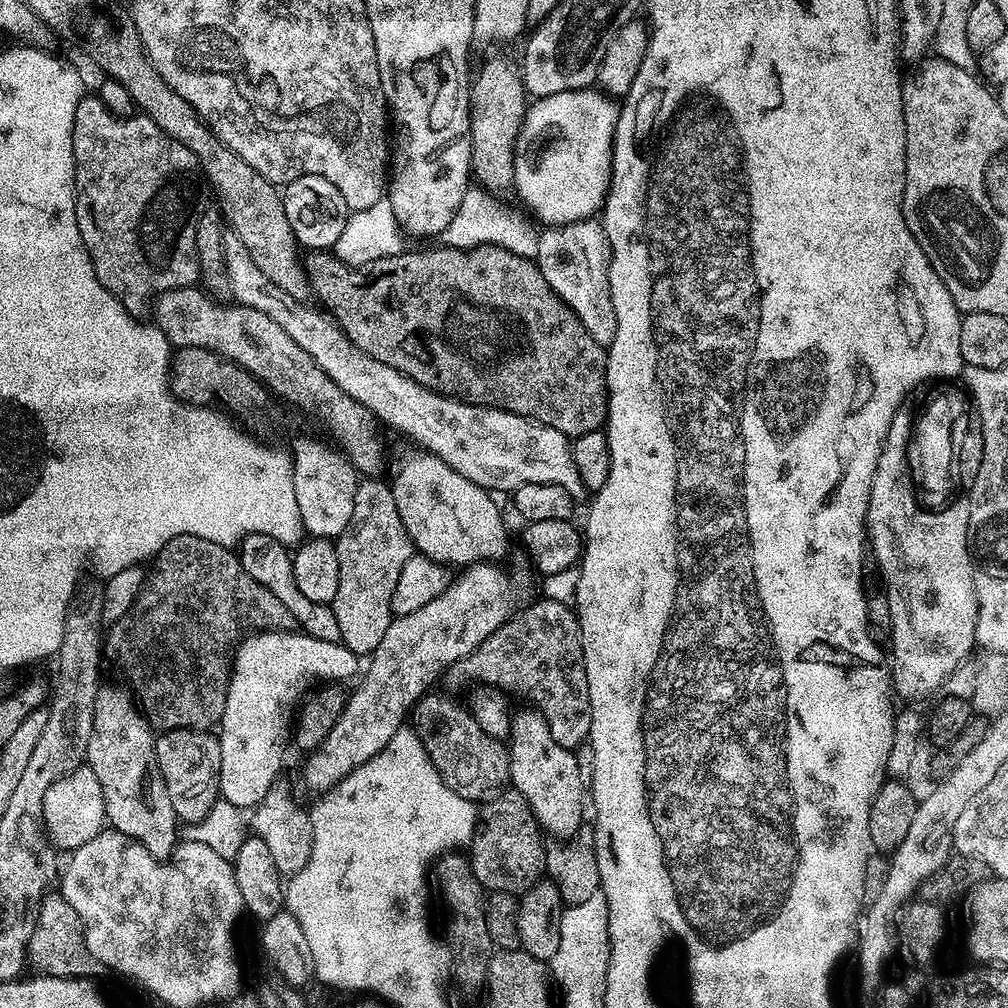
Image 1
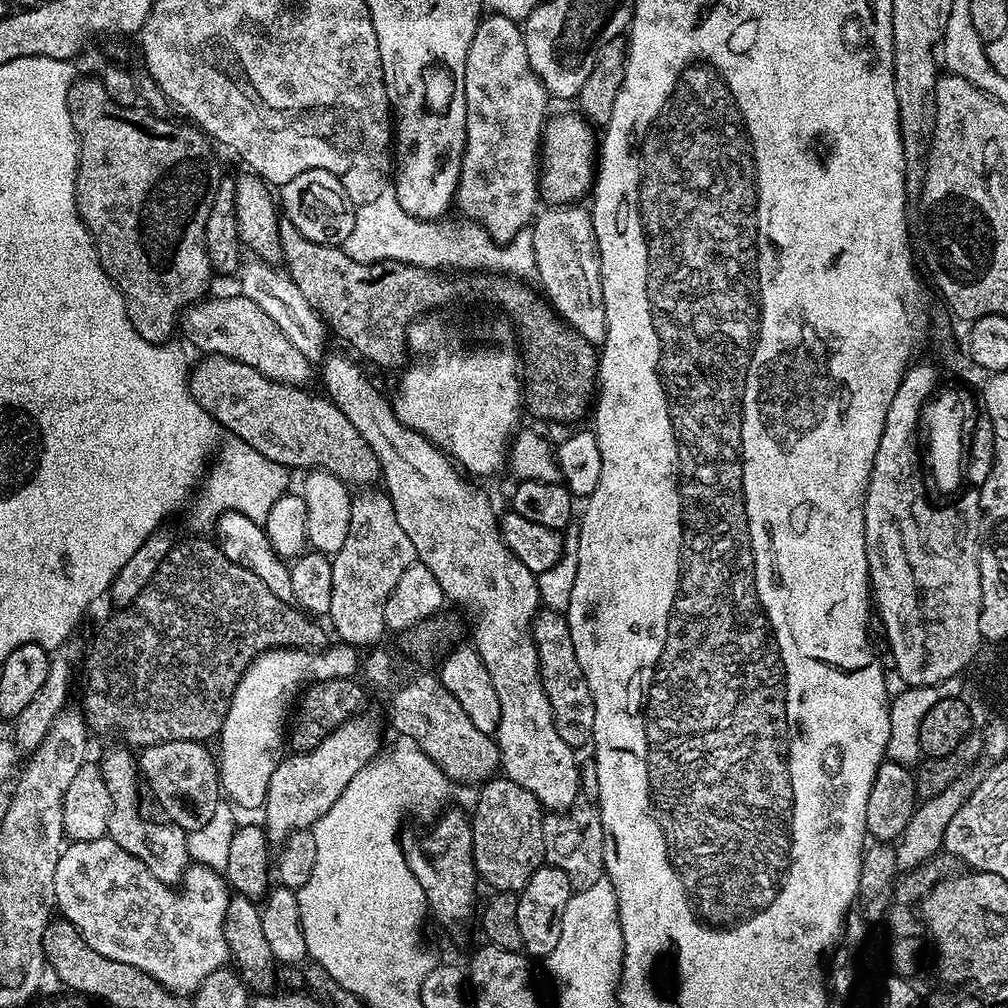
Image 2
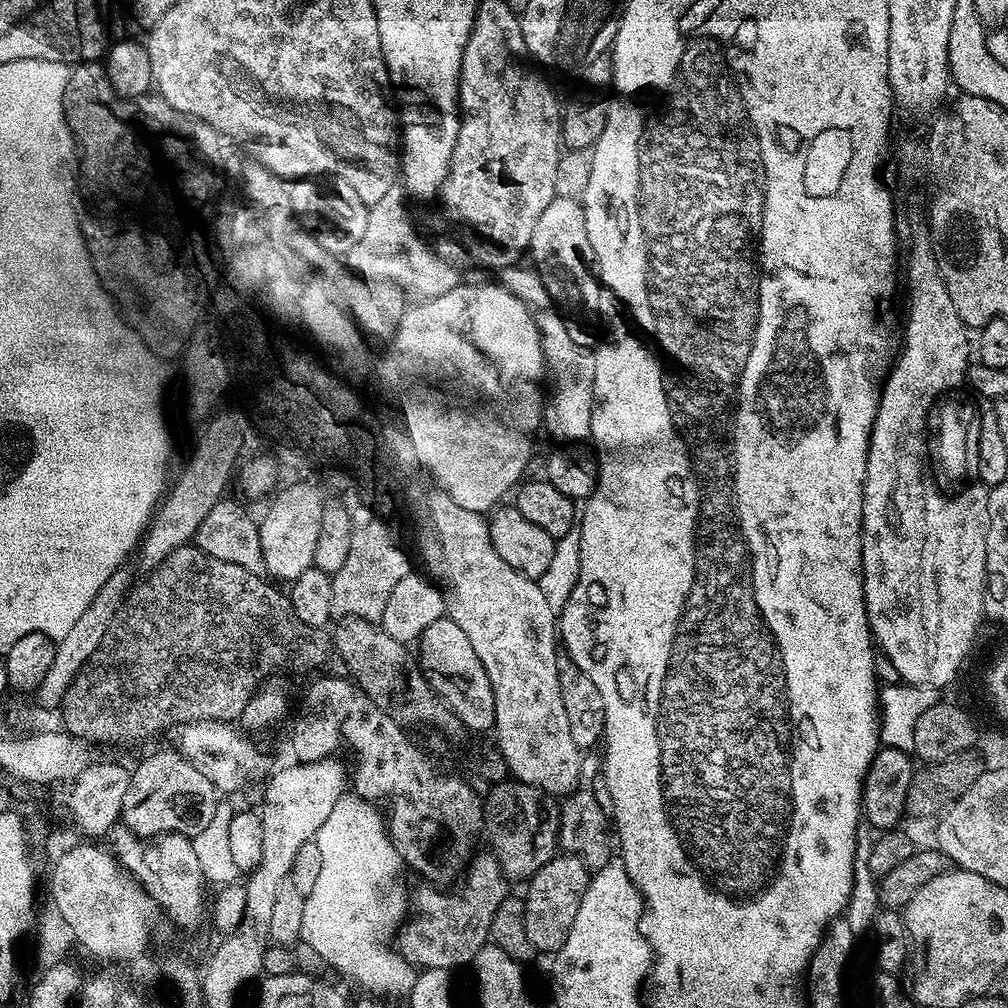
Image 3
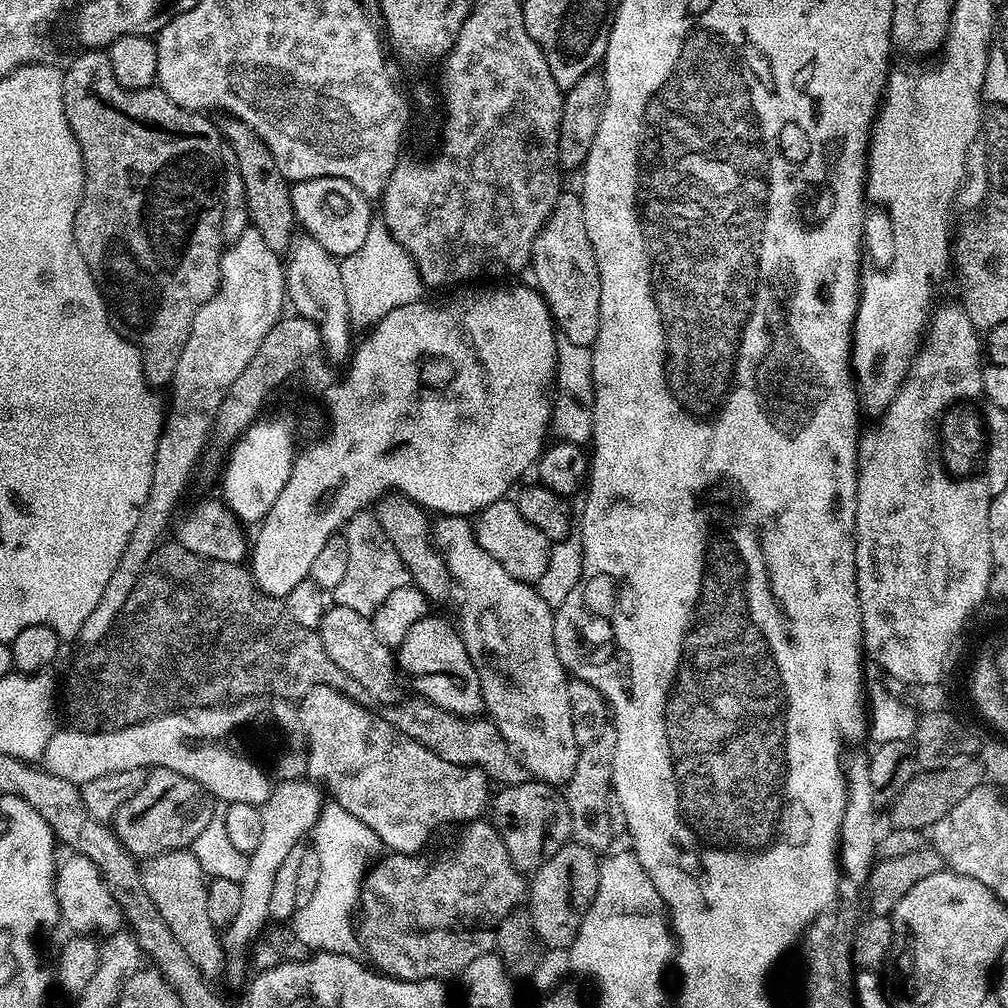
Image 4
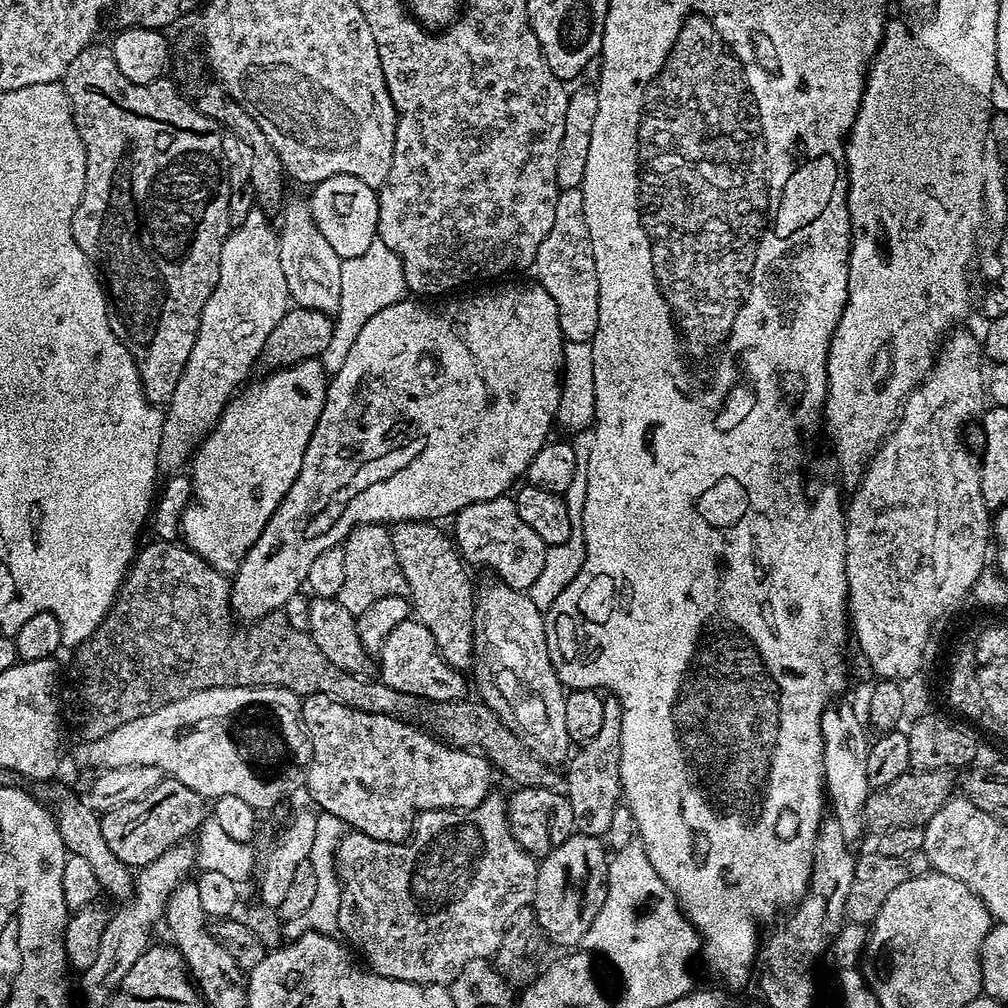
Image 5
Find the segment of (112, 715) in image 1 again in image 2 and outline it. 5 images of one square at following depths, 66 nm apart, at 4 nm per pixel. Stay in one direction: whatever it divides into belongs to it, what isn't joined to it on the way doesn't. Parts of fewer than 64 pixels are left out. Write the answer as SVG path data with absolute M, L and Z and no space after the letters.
M119 746L113 752L108 752L102 759L100 764L100 772L104 776L108 789L112 798L112 813L110 814L110 822L108 823L108 836L111 837L118 846L129 851L134 858L138 858L149 868L149 874L169 886L176 886L181 883L184 878L185 869L190 864L190 857L187 850L188 833L180 828L177 824L171 822L163 822L159 824L156 820L147 820L140 813L140 788L142 792L142 777L138 771L138 760L135 755L131 756L129 749Z

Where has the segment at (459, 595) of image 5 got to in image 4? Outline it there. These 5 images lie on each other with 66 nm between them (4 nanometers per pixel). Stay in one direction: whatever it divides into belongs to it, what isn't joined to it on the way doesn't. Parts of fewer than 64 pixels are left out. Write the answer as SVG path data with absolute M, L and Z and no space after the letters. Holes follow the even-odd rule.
M389 494L374 504L374 514L390 538L390 546L398 550L398 558L408 567L412 584L429 602L444 600L453 595L454 585L444 565L444 554L436 549L432 542L432 524L430 516L420 505L407 500L399 494ZM429 519L429 520L428 520Z

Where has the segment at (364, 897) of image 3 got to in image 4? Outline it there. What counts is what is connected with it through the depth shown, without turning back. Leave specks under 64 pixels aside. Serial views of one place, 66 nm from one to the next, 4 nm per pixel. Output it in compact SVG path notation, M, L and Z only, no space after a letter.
M328 802L321 807L310 840L313 840L311 843L318 854L321 874L310 904L298 908L294 917L295 934L311 950L355 953L358 936L354 931L353 916L360 899L360 884L370 861L377 855L375 852L381 851L380 839L370 826L366 826L366 822L358 822L350 810L342 810L342 806Z

